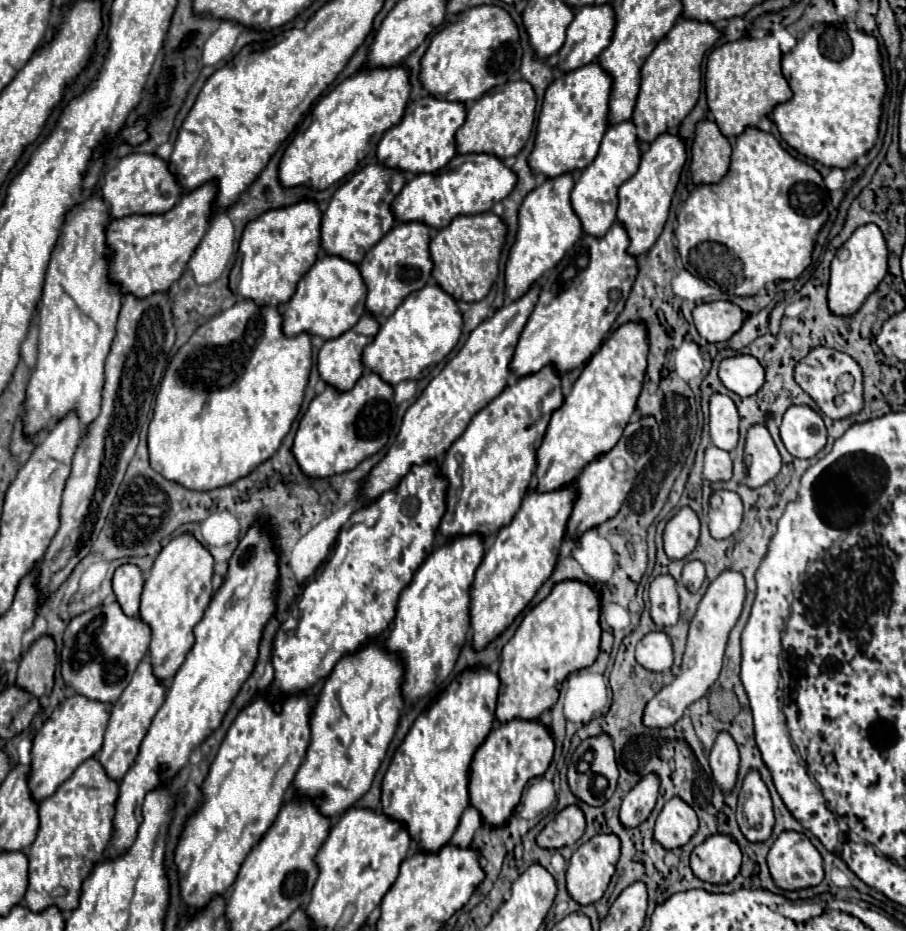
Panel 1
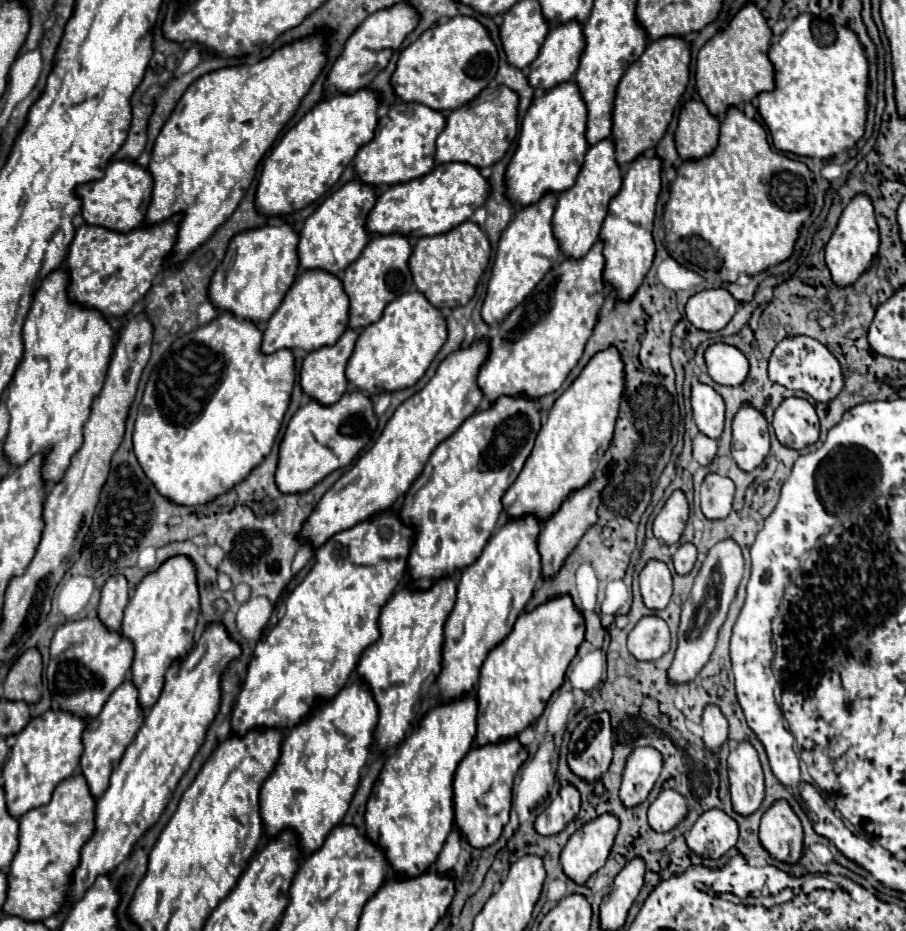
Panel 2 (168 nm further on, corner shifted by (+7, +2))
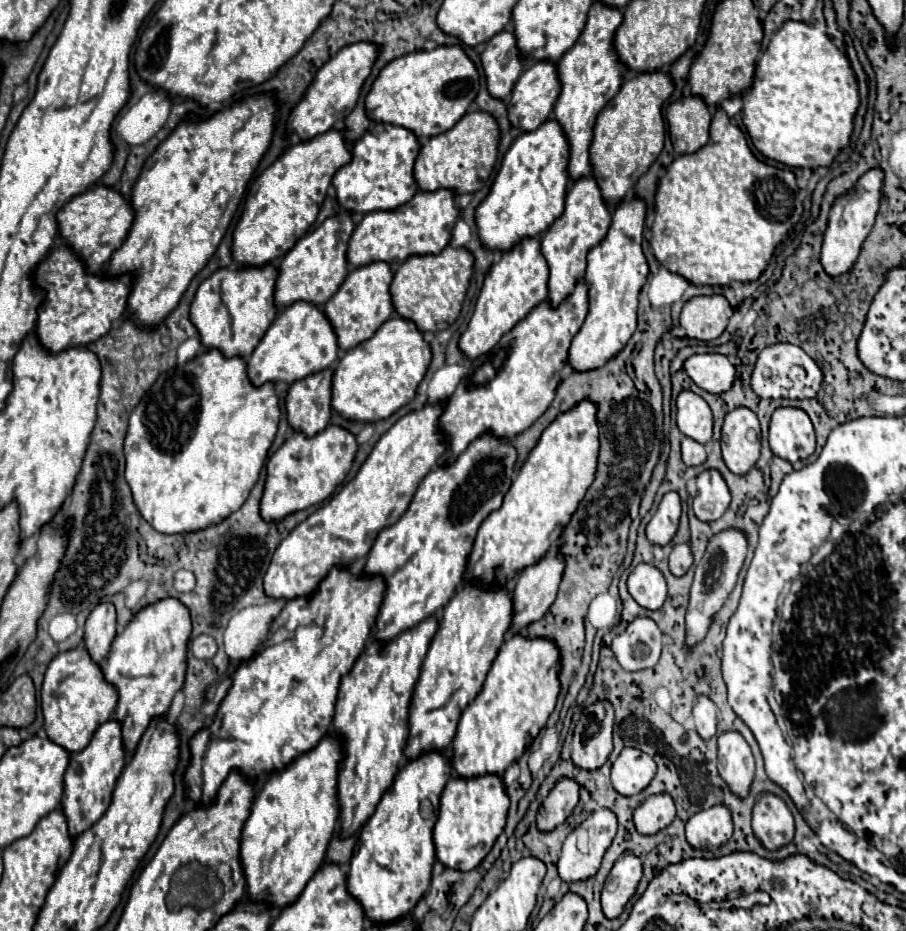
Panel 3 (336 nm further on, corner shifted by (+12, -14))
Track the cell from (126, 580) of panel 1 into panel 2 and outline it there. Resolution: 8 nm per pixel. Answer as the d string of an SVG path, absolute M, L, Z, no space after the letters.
M123 574L111 576L101 588L99 618L109 630L119 630L123 620L123 610L129 602L129 582Z

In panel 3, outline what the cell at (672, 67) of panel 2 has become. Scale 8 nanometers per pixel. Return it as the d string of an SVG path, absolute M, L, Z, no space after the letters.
M640 72L628 78L620 92L604 106L604 112L596 118L592 138L592 178L596 180L602 198L610 206L618 206L638 182L638 178L650 168L664 146L664 118L662 104L672 94L674 84L668 74Z

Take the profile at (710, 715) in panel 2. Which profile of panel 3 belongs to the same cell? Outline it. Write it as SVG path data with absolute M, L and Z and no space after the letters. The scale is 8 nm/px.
M698 696L696 698L694 708L692 708L692 716L694 716L696 732L702 738L710 738L710 736L716 734L716 724L718 724L716 704L708 696Z

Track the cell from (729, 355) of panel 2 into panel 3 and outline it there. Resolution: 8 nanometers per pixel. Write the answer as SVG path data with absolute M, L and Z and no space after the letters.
M694 354L684 362L686 374L712 394L726 392L734 382L734 366L722 354Z

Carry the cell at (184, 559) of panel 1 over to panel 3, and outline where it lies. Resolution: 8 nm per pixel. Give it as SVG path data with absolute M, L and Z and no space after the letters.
M166 598L134 614L132 622L112 642L112 650L102 666L102 674L118 692L114 720L118 720L122 726L124 750L130 756L152 718L166 716L174 694L184 684L190 630L192 622L188 608L176 598Z

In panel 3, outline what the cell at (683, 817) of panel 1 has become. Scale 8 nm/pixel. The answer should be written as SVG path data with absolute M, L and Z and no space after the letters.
M660 792L648 796L642 804L634 808L632 820L640 834L656 834L676 818L674 800L670 794Z

